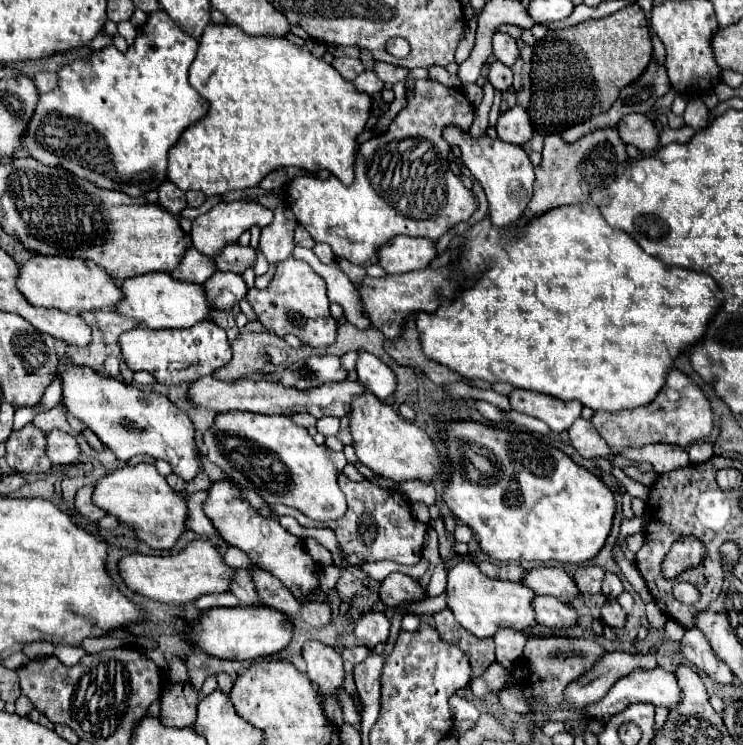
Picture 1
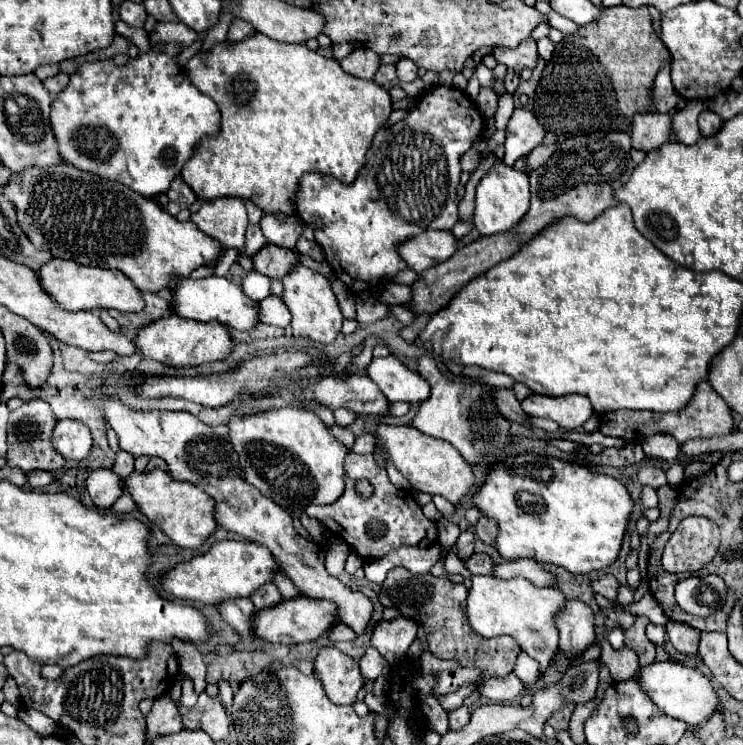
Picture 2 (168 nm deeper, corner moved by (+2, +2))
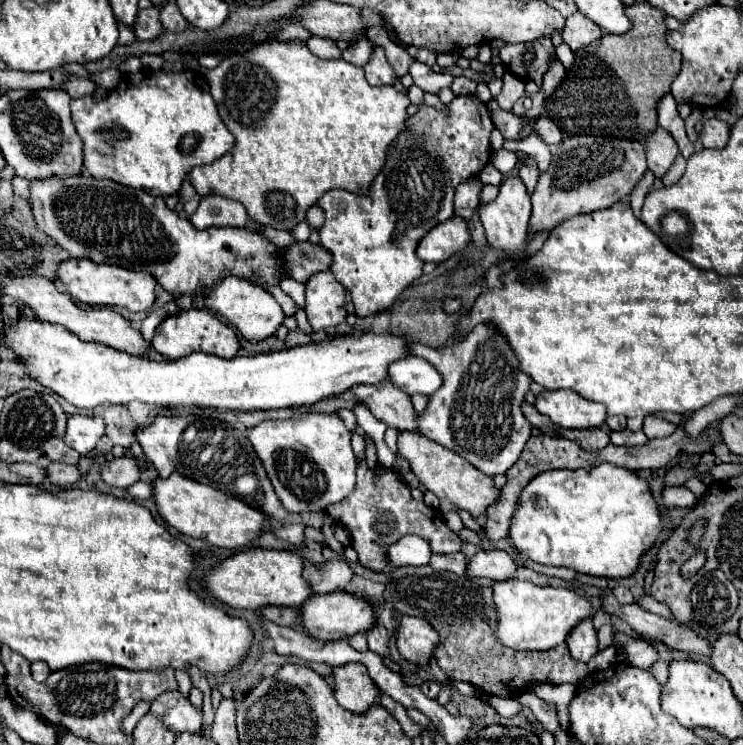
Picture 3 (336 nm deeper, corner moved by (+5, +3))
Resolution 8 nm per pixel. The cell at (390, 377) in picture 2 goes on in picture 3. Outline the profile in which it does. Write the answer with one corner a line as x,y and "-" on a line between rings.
406,357
390,365
390,381
404,393
432,395
444,383
442,375
426,359

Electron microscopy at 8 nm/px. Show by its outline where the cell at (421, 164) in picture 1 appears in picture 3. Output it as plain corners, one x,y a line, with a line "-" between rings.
466,95
456,97
448,105
448,109
448,115
444,115
434,107
420,105
420,113
408,119
412,129
402,133
402,149
398,143
390,147
386,165
370,185
368,195
354,195
342,189
332,189
318,201
318,207
324,211
324,225
318,229
320,245
332,253
334,261
330,271
350,291
356,315
360,317
390,309
396,297
416,279
420,279
424,265
424,261
416,257
420,239
434,225
454,215
456,187
462,181
478,175
490,161
490,133
494,129
494,123
486,103
482,103
476,95

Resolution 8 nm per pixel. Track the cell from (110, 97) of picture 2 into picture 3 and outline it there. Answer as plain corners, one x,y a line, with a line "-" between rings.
188,69
180,73
140,71
124,75
124,95
114,89
102,101
94,101
90,95
72,99
70,107
76,131
84,141
86,171
96,179
110,179
126,187
136,187
154,197
176,195
192,167
212,163
214,159
226,155
236,143
234,135
218,117
220,113
208,91
208,83
204,77
198,79
198,75

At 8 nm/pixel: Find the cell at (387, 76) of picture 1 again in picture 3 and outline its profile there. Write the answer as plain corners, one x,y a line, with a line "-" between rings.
418,61
410,67
410,75
414,79
414,85
418,85
422,91
434,93
434,95
440,89
450,87
450,83
454,79
450,73
436,73
436,71
432,71
432,67
428,67
424,63
418,63

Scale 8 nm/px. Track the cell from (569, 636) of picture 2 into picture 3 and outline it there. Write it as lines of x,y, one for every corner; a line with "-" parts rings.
588,619
572,629
572,633
568,635
566,643
570,647
572,657
578,659
578,661
584,661
584,663
590,661
598,653
596,629
594,629
594,625

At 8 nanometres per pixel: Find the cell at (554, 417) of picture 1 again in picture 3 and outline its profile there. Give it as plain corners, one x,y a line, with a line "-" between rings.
544,391
536,397
536,409
560,427
590,429
606,421
606,407
588,401
576,391

